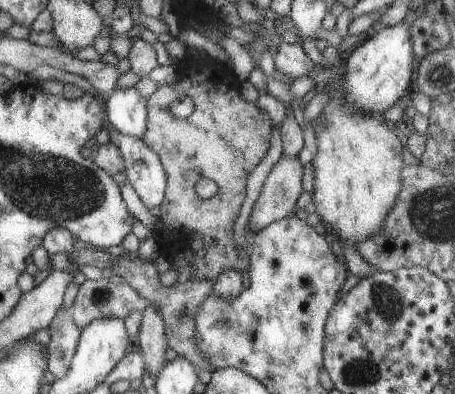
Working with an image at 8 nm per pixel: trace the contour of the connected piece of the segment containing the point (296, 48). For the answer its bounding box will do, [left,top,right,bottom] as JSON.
[273,40,314,80]

